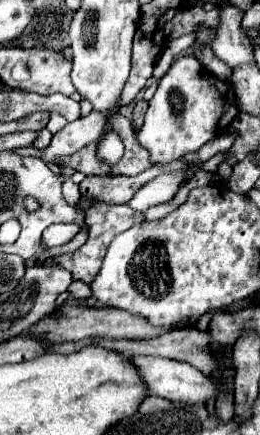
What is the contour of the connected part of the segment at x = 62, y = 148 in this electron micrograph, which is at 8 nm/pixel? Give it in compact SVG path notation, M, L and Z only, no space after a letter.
M91 111L87 117L67 123L61 131L57 131L47 149L25 147L17 149L16 152L21 156L37 156L43 161L55 161L61 155L71 155L81 147L97 141L103 133L103 123L103 115L99 115L99 111Z

